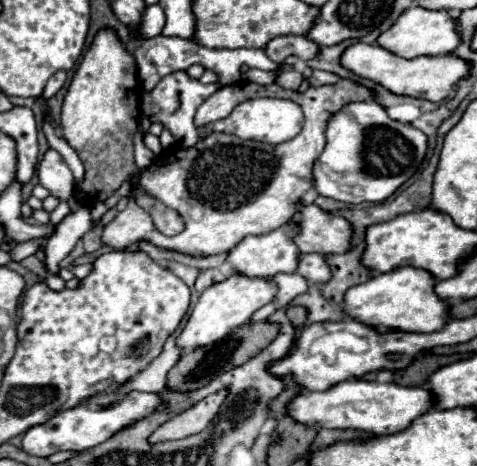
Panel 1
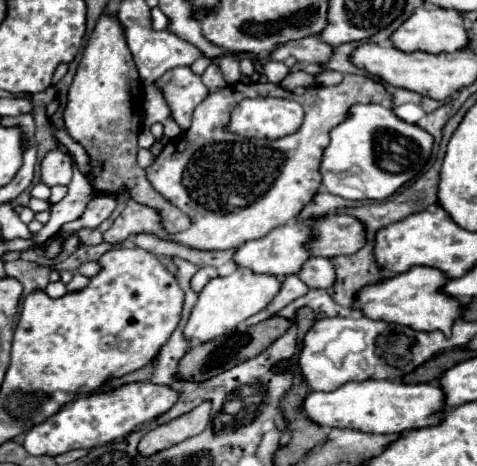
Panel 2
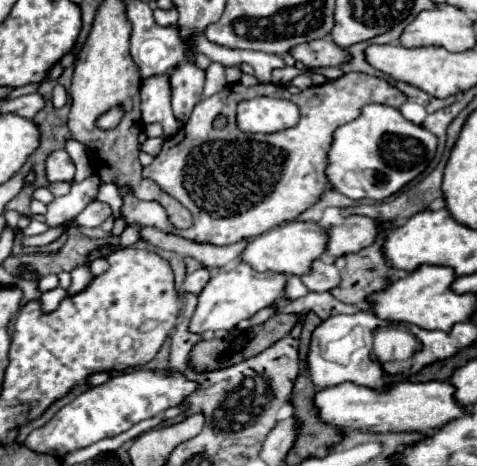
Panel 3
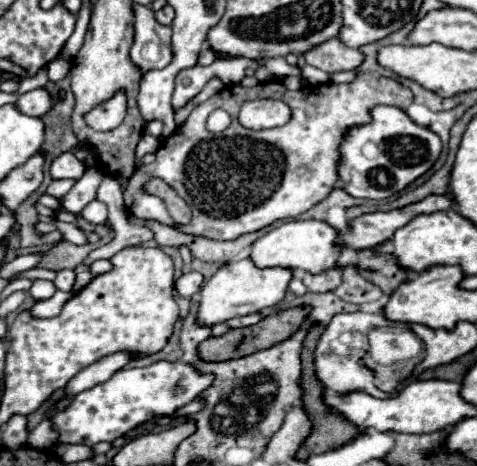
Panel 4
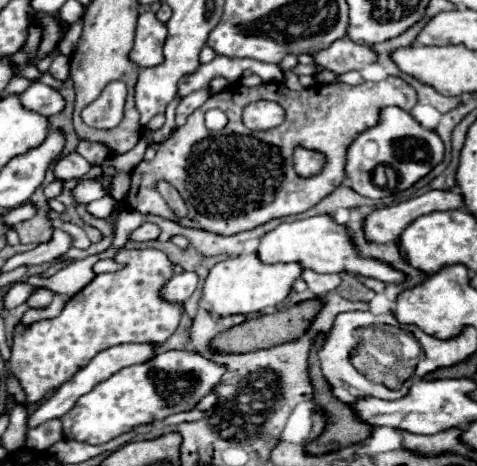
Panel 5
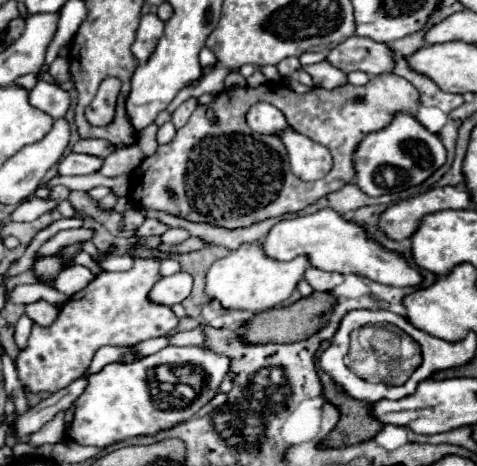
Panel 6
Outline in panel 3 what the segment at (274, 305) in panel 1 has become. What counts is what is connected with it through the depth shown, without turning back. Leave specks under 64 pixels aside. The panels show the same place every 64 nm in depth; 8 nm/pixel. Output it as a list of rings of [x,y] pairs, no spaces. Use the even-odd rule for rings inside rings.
[[[290,276],[284,294],[286,294],[288,298],[300,298],[300,296],[306,296],[306,294],[308,294],[308,288],[302,284],[302,280],[300,280],[298,276]],[[264,308],[264,310],[256,312],[252,318],[248,318],[246,322],[240,322],[238,328],[240,328],[240,330],[246,330],[246,328],[252,328],[252,326],[258,326],[258,324],[266,322],[270,316],[272,316],[272,308]]]

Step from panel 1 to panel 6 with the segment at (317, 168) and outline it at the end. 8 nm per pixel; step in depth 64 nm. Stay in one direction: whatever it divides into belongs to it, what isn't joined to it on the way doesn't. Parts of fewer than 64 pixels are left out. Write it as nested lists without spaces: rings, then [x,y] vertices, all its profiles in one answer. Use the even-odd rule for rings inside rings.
[[[396,114],[388,128],[368,134],[360,148],[354,152],[356,166],[356,184],[368,196],[382,196],[392,192],[402,192],[410,186],[422,184],[446,162],[446,148],[440,138],[428,132],[414,116]]]

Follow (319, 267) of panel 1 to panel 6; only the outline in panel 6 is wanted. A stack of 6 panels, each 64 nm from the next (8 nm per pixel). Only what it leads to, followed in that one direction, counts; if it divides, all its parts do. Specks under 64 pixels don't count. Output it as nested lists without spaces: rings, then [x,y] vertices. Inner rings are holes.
[[[310,266],[304,274],[304,278],[308,280],[308,284],[314,288],[314,290],[320,290],[320,292],[332,292],[336,286],[342,284],[344,276],[338,274],[338,272],[324,272],[320,268],[314,268]]]

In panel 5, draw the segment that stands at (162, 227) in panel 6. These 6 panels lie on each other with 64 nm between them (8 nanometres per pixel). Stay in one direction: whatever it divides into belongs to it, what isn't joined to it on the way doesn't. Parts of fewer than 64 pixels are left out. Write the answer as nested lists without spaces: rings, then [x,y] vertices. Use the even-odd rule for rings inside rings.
[[[144,222],[140,228],[136,228],[130,238],[136,242],[144,242],[144,240],[156,240],[160,236],[160,228],[154,222]]]

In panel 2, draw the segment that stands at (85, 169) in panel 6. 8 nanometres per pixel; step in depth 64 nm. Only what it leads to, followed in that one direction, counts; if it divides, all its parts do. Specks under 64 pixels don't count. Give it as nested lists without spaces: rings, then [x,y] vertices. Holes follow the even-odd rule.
[[[52,150],[42,160],[42,182],[46,186],[56,186],[56,184],[68,186],[72,172],[74,172],[72,160],[62,150]]]

